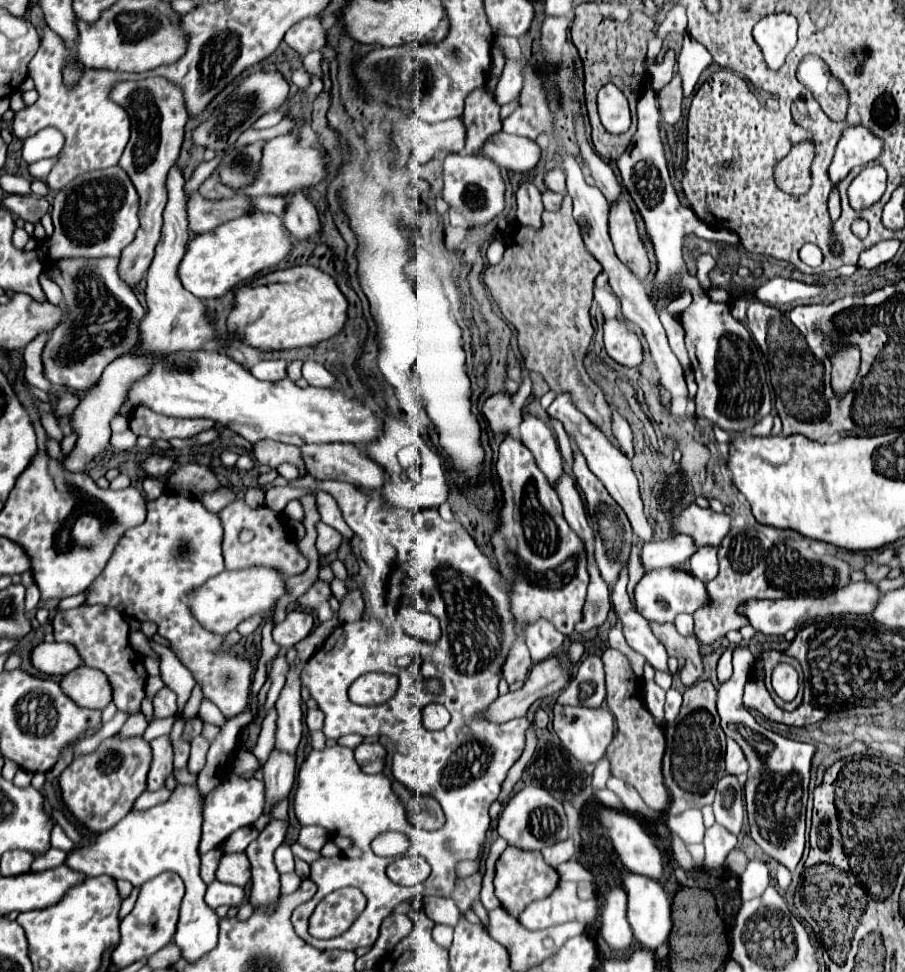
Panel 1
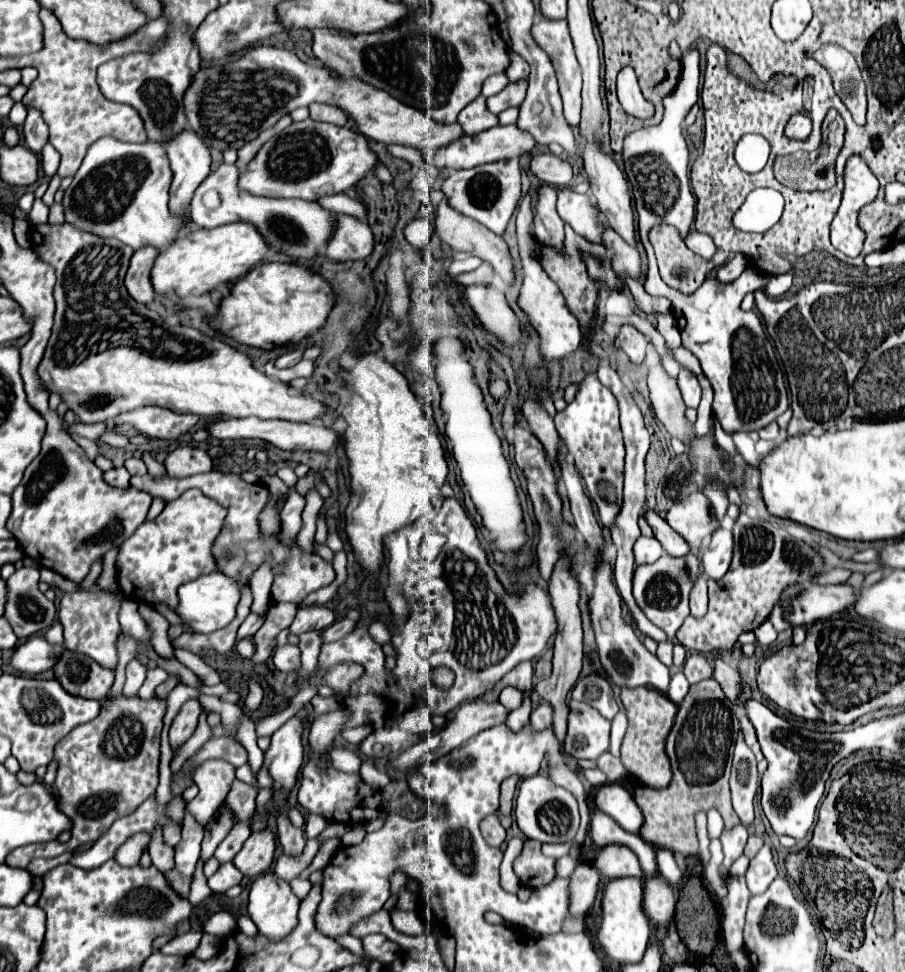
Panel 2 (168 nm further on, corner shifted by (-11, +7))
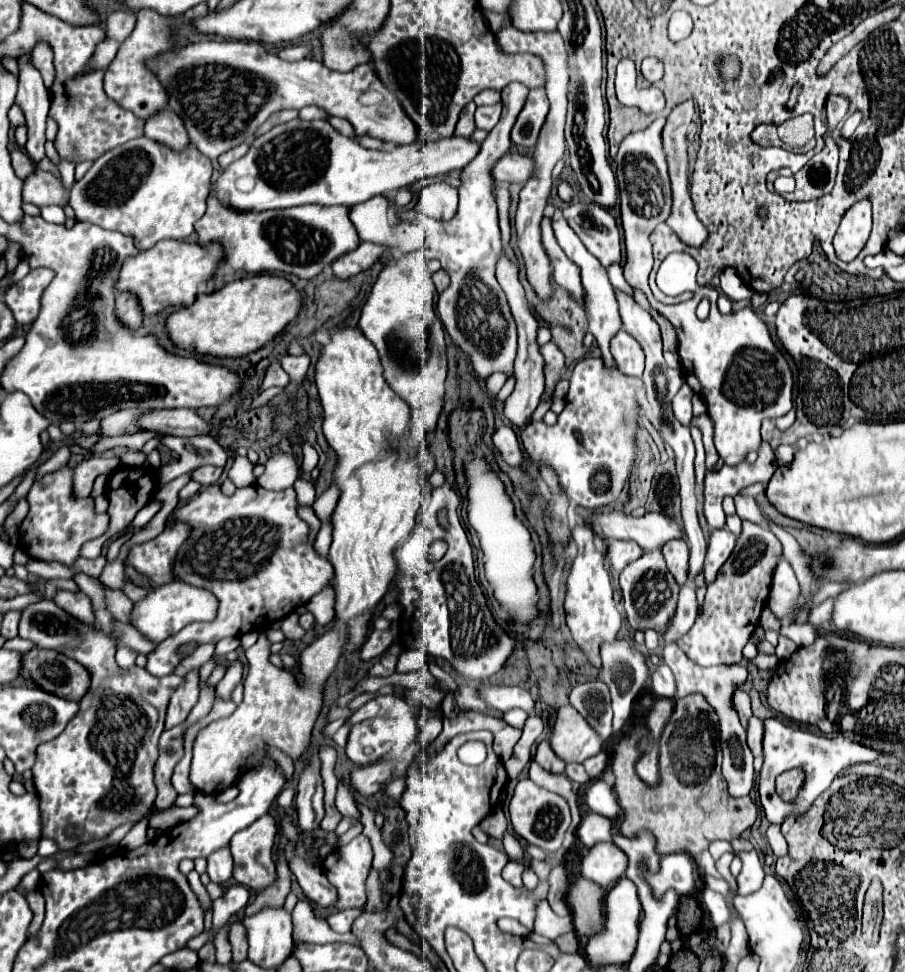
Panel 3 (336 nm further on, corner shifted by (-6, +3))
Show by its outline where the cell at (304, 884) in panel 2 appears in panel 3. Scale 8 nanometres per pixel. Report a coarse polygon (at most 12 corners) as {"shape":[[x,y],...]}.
{"shape":[[309,901],[293,909],[293,941],[357,945],[351,933],[335,933],[317,919]]}

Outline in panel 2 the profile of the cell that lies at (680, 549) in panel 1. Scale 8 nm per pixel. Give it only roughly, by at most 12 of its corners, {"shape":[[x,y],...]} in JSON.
{"shape":[[638,537],[636,565],[654,563],[664,555],[656,537]]}

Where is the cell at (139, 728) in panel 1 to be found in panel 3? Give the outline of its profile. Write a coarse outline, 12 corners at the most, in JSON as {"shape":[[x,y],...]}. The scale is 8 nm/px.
{"shape":[[213,643],[199,645],[175,671],[185,677],[199,669],[215,653]]}

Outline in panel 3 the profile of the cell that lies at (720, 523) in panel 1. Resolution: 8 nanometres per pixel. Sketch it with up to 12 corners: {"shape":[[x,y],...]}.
{"shape":[[593,513],[597,539],[635,541],[643,551],[679,539],[663,513]]}

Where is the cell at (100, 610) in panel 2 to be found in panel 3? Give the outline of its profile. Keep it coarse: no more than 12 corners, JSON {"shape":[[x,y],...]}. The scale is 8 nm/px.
{"shape":[[57,591],[53,601],[77,617],[93,623],[93,607],[85,593]]}

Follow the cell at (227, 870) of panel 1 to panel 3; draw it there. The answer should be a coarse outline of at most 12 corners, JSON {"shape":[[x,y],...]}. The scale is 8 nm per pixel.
{"shape":[[259,817],[231,839],[233,877],[261,893],[275,883],[277,821]]}

